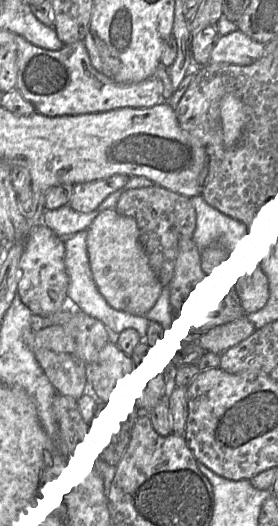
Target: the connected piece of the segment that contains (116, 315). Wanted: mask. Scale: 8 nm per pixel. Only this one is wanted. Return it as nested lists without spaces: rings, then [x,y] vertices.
[[[88,229],[82,230],[65,240],[65,264],[70,277],[69,297],[81,308],[82,311],[103,322],[112,335],[119,335],[119,333],[124,330],[133,328],[137,330],[140,335],[148,337],[148,341],[156,342],[159,323],[151,321],[144,315],[135,315],[114,308],[100,292],[90,265],[87,243],[88,233]]]

